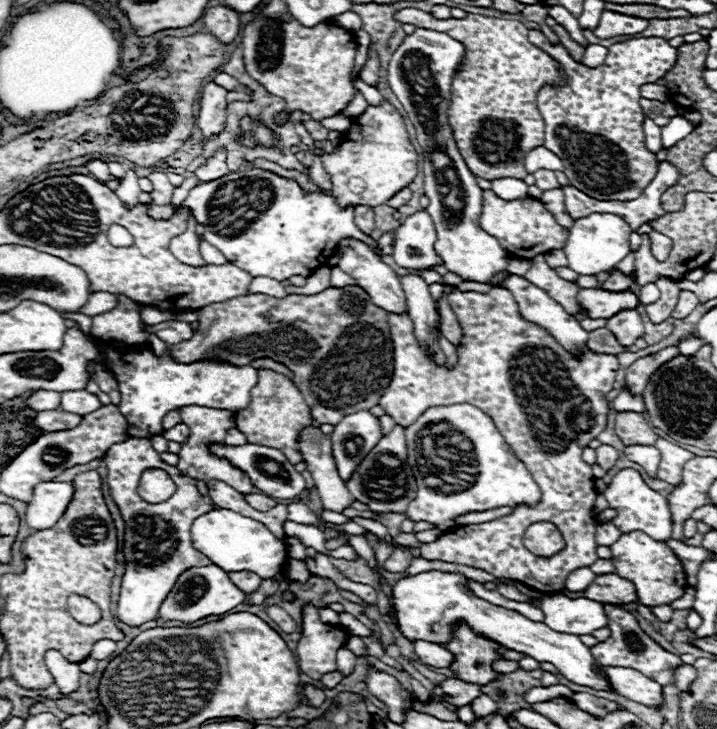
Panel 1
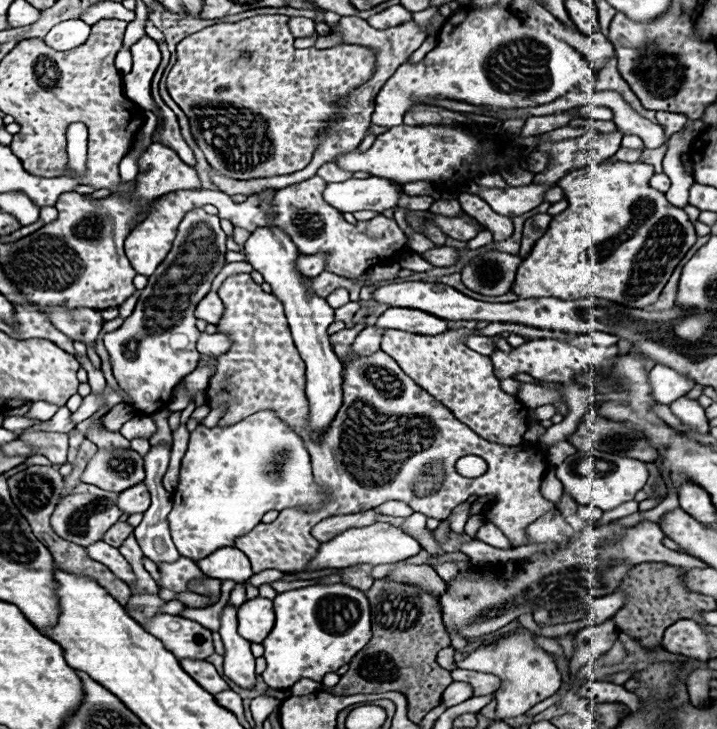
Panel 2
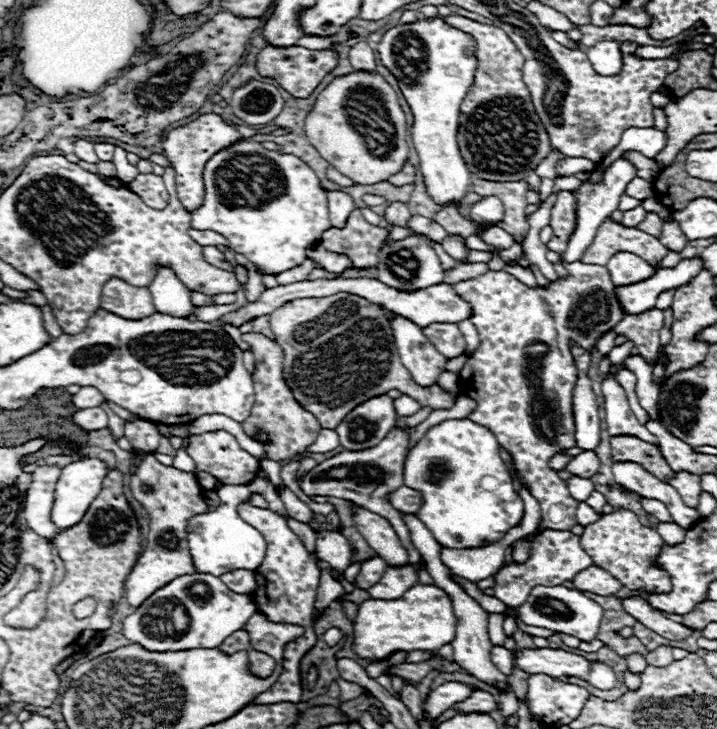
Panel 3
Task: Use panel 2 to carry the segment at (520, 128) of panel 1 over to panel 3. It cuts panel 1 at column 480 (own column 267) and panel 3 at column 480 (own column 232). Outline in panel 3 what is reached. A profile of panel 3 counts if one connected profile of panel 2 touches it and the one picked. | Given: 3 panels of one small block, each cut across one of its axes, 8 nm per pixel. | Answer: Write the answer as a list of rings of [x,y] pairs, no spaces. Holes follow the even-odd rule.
[[[458,14],[446,16],[444,22],[468,32],[470,36],[474,36],[474,40],[478,44],[478,52],[476,52],[478,68],[474,74],[474,84],[470,86],[470,90],[460,106],[460,128],[458,128],[458,146],[460,146],[460,152],[462,152],[462,158],[464,158],[468,170],[474,172],[478,178],[492,180],[492,182],[524,180],[530,174],[530,170],[534,170],[550,152],[548,134],[546,134],[538,114],[534,114],[530,90],[526,88],[526,84],[522,80],[524,56],[520,54],[516,44],[508,38],[508,34],[494,24],[480,24],[480,22],[474,22],[470,18],[464,18]]]

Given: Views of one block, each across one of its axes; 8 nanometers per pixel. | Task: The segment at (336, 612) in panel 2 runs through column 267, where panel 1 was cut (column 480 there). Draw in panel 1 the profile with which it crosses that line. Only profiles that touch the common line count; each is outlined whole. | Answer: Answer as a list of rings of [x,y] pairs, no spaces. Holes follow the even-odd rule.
[[[460,626],[456,630],[456,636],[452,642],[444,644],[450,652],[456,654],[456,662],[450,666],[452,670],[456,670],[458,678],[472,682],[472,684],[488,684],[496,674],[490,670],[490,662],[498,660],[500,656],[496,656],[496,648],[500,644],[476,636],[470,632],[468,626]],[[474,662],[482,662],[480,668],[474,666]]]

